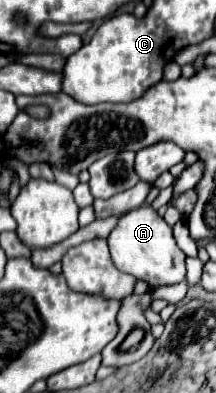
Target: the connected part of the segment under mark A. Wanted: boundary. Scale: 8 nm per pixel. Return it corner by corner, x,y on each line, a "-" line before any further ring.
141,206
119,218
119,256
111,256
117,270
145,280
151,290
185,280
185,254
173,238
173,228
151,208

